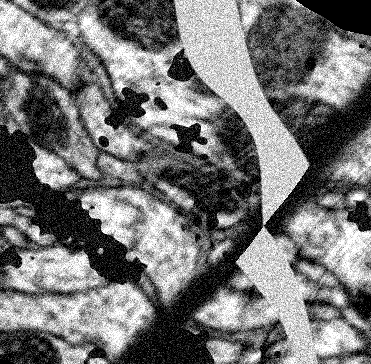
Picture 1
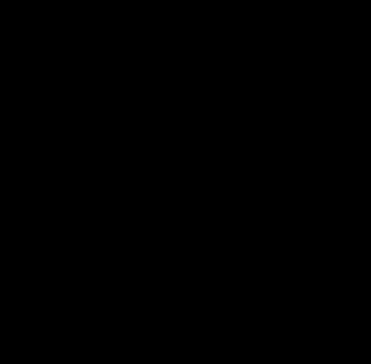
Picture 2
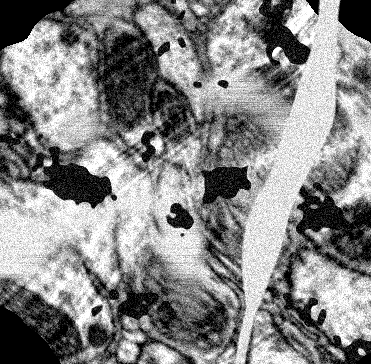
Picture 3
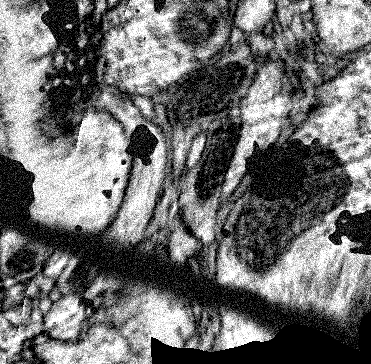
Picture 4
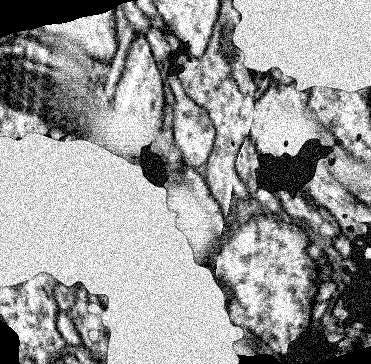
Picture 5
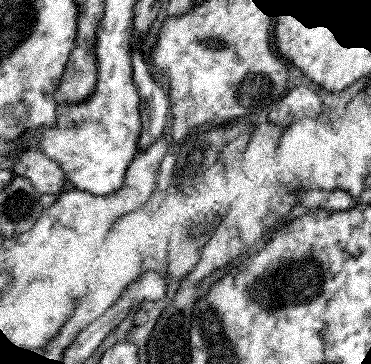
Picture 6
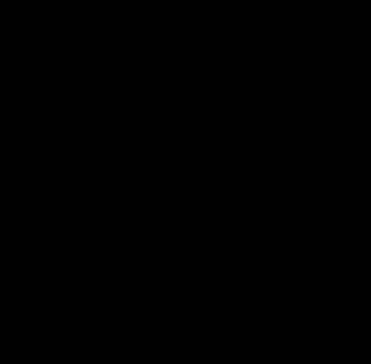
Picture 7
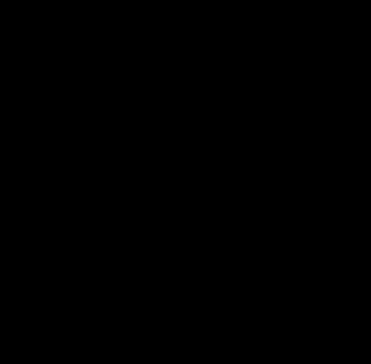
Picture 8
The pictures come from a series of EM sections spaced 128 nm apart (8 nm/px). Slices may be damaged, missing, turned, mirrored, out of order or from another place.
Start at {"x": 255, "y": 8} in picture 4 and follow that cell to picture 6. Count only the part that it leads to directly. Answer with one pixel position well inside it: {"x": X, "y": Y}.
{"x": 304, "y": 103}

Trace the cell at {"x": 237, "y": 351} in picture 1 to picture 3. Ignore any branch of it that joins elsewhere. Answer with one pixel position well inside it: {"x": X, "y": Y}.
{"x": 128, "y": 352}

